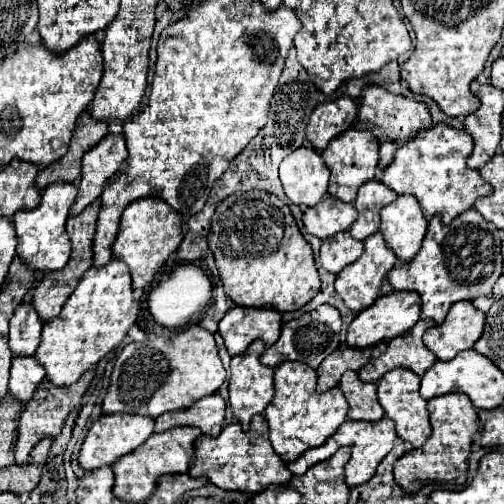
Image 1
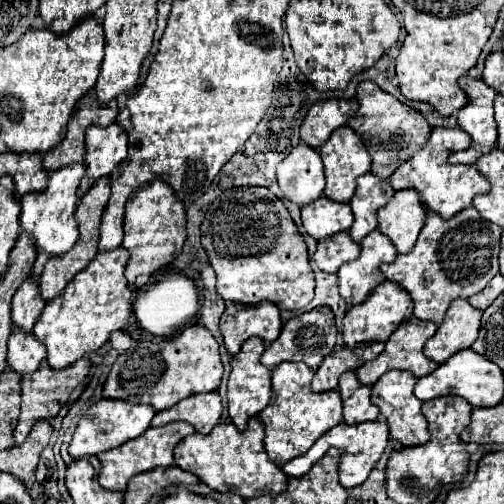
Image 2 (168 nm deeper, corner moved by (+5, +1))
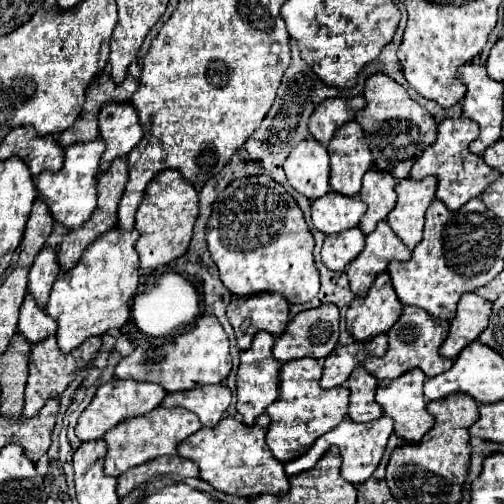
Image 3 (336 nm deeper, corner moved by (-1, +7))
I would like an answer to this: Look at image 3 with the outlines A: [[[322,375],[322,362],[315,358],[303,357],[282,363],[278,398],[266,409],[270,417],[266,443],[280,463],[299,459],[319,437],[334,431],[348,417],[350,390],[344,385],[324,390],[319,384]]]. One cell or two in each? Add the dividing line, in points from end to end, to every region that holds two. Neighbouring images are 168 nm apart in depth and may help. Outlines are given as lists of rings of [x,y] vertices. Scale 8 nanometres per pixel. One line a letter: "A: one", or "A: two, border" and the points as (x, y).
A: one

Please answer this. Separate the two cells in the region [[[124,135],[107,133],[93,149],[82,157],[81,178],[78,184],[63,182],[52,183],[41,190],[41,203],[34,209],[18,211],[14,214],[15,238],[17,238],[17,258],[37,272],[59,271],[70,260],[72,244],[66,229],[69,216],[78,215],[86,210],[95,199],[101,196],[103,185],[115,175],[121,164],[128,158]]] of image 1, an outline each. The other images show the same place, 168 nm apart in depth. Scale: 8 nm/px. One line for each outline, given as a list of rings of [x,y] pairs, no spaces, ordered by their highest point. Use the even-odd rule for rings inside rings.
[[[107,133],[93,149],[86,151],[82,157],[77,197],[69,216],[86,210],[90,203],[101,196],[103,185],[117,173],[128,155],[123,134]]]
[[[52,183],[41,190],[41,203],[34,209],[18,211],[14,214],[15,238],[17,238],[17,258],[37,272],[59,271],[70,260],[72,244],[66,229],[69,211],[76,200],[78,186],[75,183]]]

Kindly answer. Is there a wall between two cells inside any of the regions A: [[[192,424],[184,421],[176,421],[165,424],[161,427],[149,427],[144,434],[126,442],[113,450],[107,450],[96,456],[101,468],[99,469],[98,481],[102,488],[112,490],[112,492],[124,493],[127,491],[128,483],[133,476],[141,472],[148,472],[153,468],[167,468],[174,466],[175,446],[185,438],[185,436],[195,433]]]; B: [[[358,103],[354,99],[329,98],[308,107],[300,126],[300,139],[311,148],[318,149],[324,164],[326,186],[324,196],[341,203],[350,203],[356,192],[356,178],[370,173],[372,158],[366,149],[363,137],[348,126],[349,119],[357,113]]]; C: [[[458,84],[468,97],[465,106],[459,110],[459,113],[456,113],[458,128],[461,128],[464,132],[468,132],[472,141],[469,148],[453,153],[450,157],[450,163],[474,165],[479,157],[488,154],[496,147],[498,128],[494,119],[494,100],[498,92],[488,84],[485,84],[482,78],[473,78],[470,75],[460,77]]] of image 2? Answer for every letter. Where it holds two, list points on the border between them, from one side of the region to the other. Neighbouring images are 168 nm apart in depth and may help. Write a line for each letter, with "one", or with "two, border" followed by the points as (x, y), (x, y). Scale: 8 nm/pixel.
A: one
B: two, border (347, 125), (337, 127), (319, 149)
C: one

